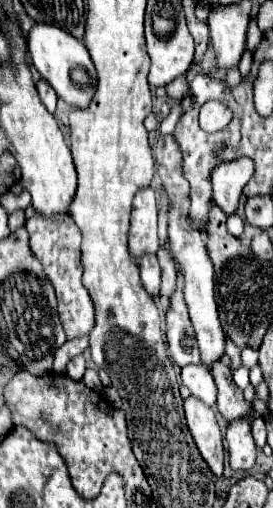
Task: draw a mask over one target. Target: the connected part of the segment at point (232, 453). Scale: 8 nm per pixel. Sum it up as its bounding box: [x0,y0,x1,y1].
[227,419,255,471]

